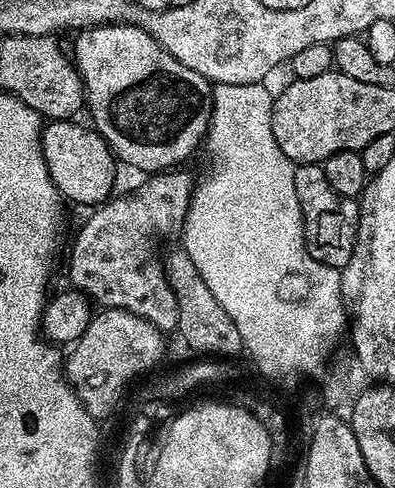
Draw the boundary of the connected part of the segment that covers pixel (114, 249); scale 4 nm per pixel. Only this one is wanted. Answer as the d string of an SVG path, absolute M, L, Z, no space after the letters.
M157 171L149 177L134 193L126 197L114 196L96 206L93 213L81 225L73 250L69 253L69 277L72 288L81 290L90 302L106 309L126 309L143 319L147 319L156 329L162 331L177 328L177 300L172 287L165 277L162 258L153 250L149 237L165 237L168 233L180 234L185 227L185 216L193 198L195 181L181 171Z

